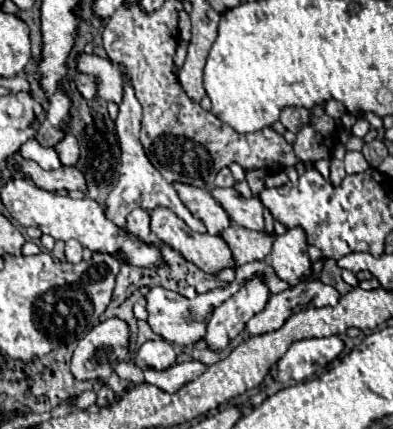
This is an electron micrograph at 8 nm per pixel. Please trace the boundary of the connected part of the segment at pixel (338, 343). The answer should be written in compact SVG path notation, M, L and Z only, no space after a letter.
M338 335L322 339L302 339L290 345L286 355L278 361L280 371L290 371L294 381L320 375L344 349L344 341Z

